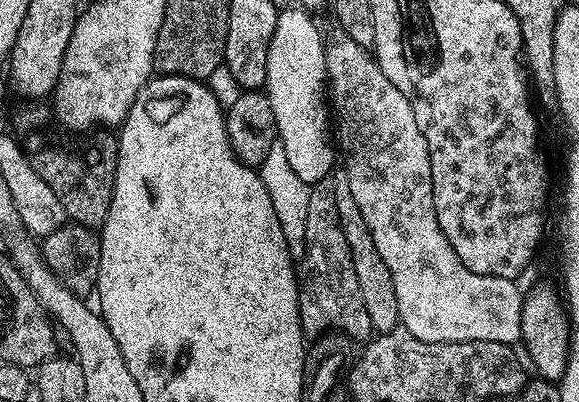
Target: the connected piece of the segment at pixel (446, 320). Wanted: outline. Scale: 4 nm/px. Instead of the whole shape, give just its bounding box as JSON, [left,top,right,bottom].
[323,29,522,345]

